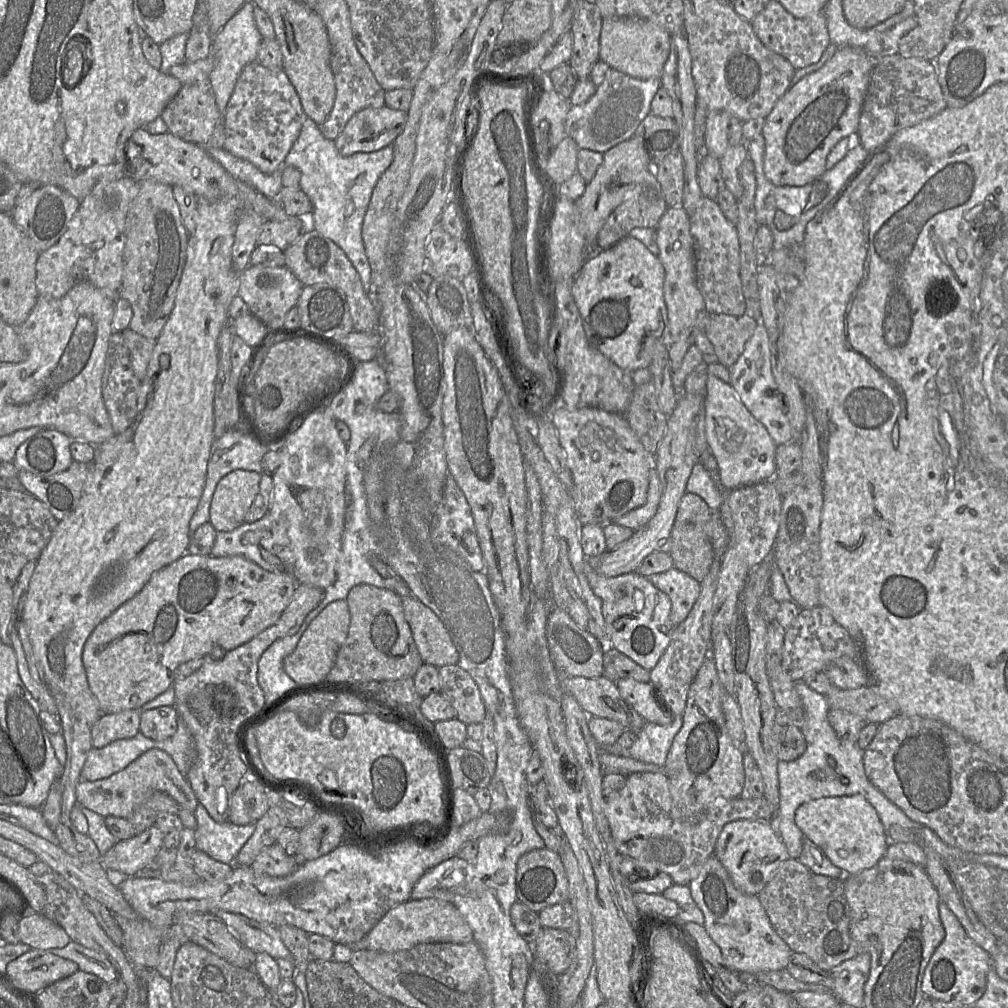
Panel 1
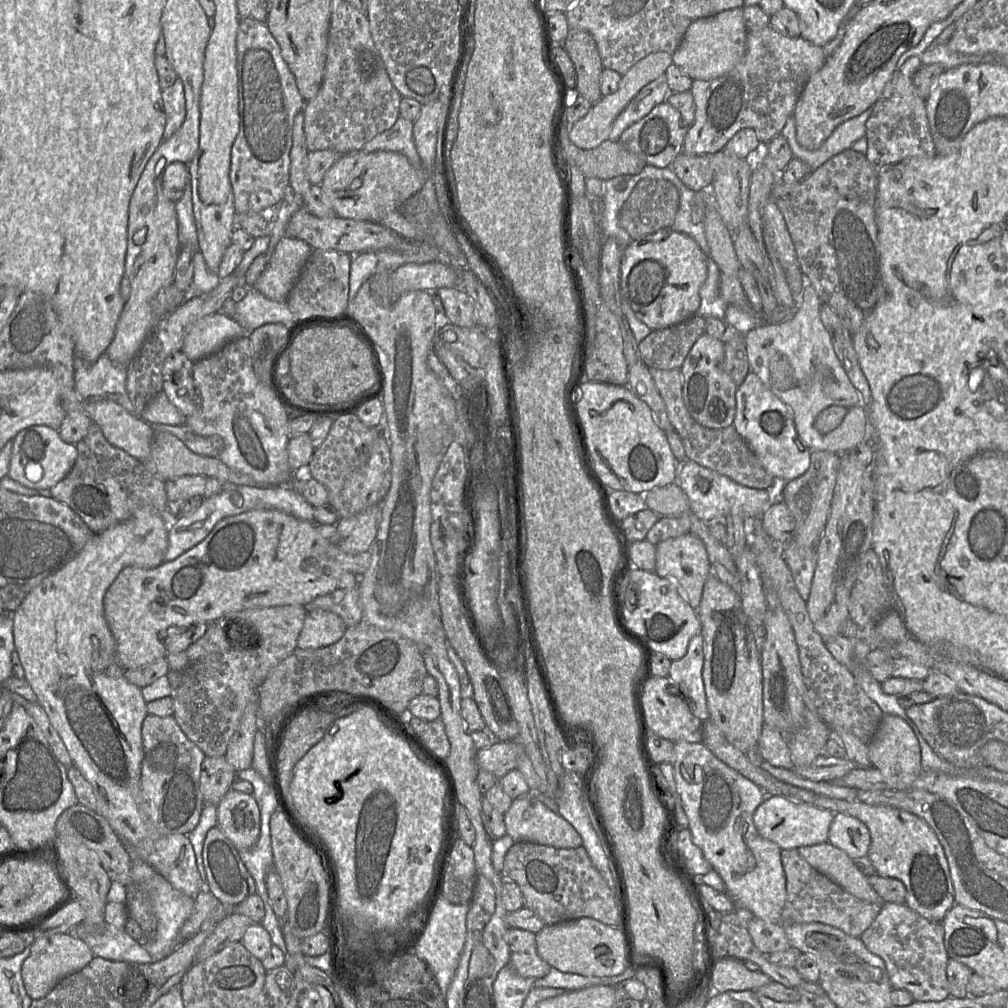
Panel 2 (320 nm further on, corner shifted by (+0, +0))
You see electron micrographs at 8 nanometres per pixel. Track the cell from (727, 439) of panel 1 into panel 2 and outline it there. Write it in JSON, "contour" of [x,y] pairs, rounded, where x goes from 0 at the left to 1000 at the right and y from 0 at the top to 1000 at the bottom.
{"contour":[[[746,368],[731,383],[730,408],[726,421],[767,474],[777,474],[782,478],[802,465],[805,446],[791,430],[785,404],[772,395]]]}

